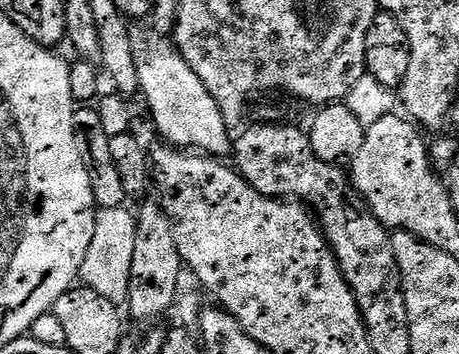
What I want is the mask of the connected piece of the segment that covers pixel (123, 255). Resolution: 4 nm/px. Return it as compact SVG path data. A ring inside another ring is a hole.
M104 208L95 212L96 227L92 243L81 265L79 282L87 289L96 291L102 298L122 305L129 300L132 256L135 255L137 218L129 208Z

